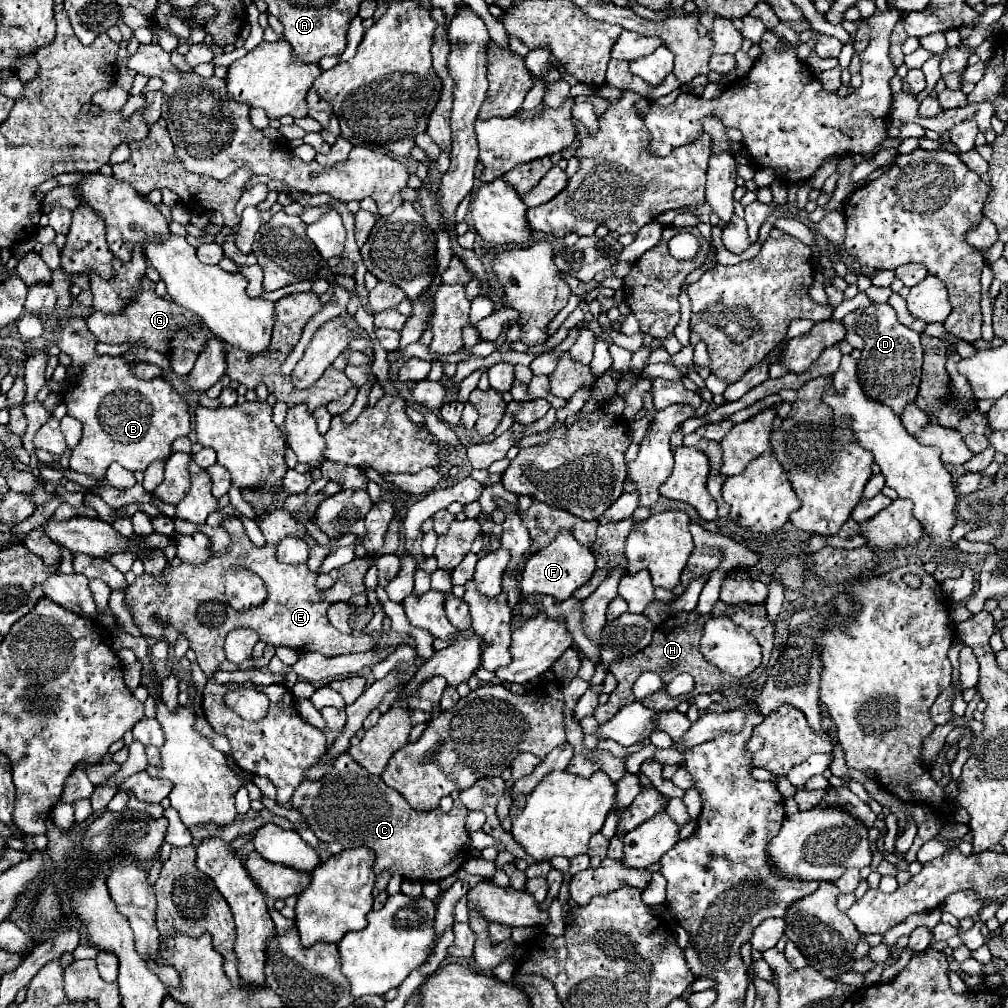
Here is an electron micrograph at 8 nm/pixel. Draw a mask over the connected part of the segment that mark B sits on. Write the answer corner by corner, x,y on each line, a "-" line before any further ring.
54,318
50,322
50,328
54,332
52,344
56,344
62,352
66,352
72,358
68,370
74,370
74,378
70,380
68,388
62,392
62,402
68,408
68,416
76,418
84,428
80,442
72,450
70,468
76,472
90,474
96,480
102,480
106,468
112,462
120,462
124,468
136,472
136,470
146,470
154,460
166,460
170,456
172,442
180,436
188,436
190,432
188,404
180,398
180,394
164,378
152,378
152,380
136,378
132,372
134,364
124,360
124,356
96,354
94,350
96,338
88,332
88,326
82,318

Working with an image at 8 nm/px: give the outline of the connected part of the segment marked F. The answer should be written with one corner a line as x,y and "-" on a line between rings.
562,530
546,548
538,550
536,554
532,554
522,570
522,596
530,596
530,594
550,594
554,596
558,602
566,600
572,596
572,592
580,586
584,586
590,576
594,574
596,568
596,558
592,554
592,550
584,544
580,544
568,530

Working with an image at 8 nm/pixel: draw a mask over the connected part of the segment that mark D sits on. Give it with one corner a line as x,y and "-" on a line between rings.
876,302
862,310
846,314
842,324
848,332
856,332
865,340
862,358
858,360
858,376
862,380
864,392
870,394
870,398
888,404
896,414
900,414
902,408
918,394
920,370
924,360
920,334
912,332
906,326
900,326
900,322
896,320
896,312
890,304

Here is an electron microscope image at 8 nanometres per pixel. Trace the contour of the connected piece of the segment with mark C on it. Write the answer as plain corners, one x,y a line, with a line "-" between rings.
348,752
332,760
332,770
318,780
304,780
294,796
292,808
302,812
308,826
320,842
340,842
344,848
368,846
376,854
376,874
388,870
406,880
438,882
454,874
464,862
472,858
470,834
466,830
468,808
460,798
454,800
450,812
442,808
418,812
382,782
372,776

